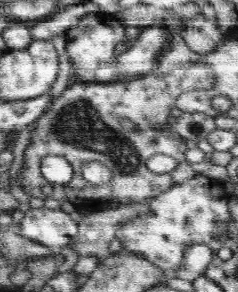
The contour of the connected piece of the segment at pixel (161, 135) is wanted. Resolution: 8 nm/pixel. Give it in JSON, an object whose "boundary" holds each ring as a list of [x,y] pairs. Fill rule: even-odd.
{"boundary":[[[196,63],[190,66],[180,66],[169,73],[159,74],[155,69],[147,74],[129,79],[117,79],[116,81],[100,82],[88,84],[78,84],[75,82],[51,104],[51,107],[30,126],[30,144],[26,148],[23,156],[23,164],[26,165],[19,177],[19,183],[23,187],[25,194],[36,196],[36,198],[54,198],[63,202],[68,200],[70,204],[76,202],[75,208],[90,209],[92,212],[102,209],[116,207],[117,205],[130,204],[141,200],[150,200],[151,197],[158,196],[171,186],[180,182],[194,178],[197,173],[192,169],[191,163],[184,156],[186,152],[186,140],[180,135],[169,130],[172,124],[170,112],[175,107],[176,99],[182,92],[188,90],[210,90],[216,84],[214,72],[208,69],[204,63]],[[128,119],[137,126],[137,131],[126,131],[122,128],[120,120]],[[57,154],[64,156],[73,168],[73,177],[66,184],[54,184],[44,178],[41,171],[41,160]],[[154,154],[166,154],[178,161],[178,168],[170,174],[156,174],[146,168],[146,160]],[[86,162],[101,162],[110,172],[112,178],[102,184],[92,184],[82,177],[82,166]]]}

